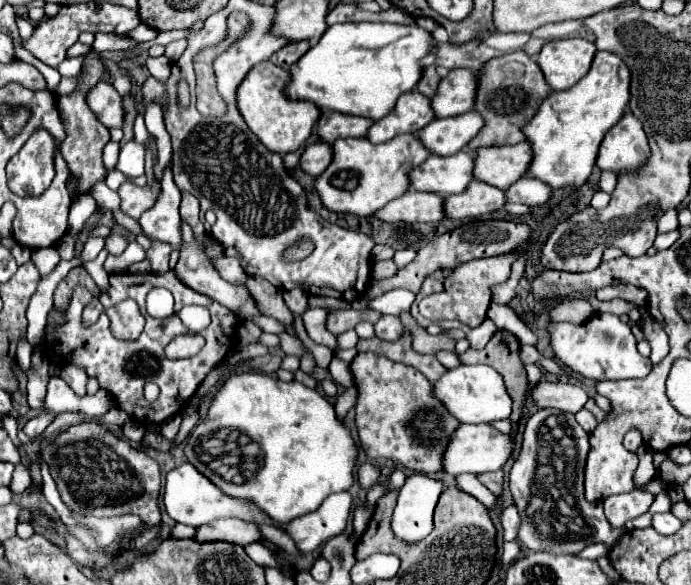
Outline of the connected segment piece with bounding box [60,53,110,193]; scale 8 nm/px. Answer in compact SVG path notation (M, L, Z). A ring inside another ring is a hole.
M90 53L86 57L84 65L86 65L86 77L80 83L80 89L74 95L70 95L70 97L60 97L60 111L66 117L66 133L68 133L66 141L62 143L64 159L68 161L69 170L78 177L80 191L88 193L90 187L96 181L104 181L106 169L104 169L104 163L102 163L102 149L110 141L110 133L108 133L108 129L96 119L96 115L86 105L86 93L88 93L90 87L94 87L100 81L100 77L104 73L104 65L98 59L98 53Z

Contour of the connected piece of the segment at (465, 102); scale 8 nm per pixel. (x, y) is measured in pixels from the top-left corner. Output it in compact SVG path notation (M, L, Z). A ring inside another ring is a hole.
M452 69L442 81L432 101L434 115L440 117L454 117L472 111L474 97L476 97L476 71L472 69Z

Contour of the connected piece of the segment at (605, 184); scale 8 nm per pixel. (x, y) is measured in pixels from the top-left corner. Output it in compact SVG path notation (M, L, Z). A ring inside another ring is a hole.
M602 171L600 175L600 189L606 193L612 193L612 189L616 187L616 173L614 171Z

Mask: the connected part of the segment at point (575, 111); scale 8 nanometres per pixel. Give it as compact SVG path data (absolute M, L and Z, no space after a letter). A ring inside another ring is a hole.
M596 51L592 67L580 83L564 91L552 91L538 107L536 115L522 127L526 141L532 147L532 161L528 177L548 183L552 189L566 185L582 187L596 163L598 145L608 131L616 125L628 107L630 99L630 71L622 59L610 51Z

